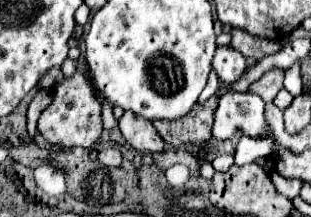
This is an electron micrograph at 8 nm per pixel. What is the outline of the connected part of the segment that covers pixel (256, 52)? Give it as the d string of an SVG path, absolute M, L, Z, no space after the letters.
M232 28L230 32L232 36L232 42L230 42L230 48L242 52L246 58L254 58L254 60L260 60L264 58L266 54L274 54L282 48L282 44L278 40L268 40L268 38L258 38L258 36L252 36L240 28Z

